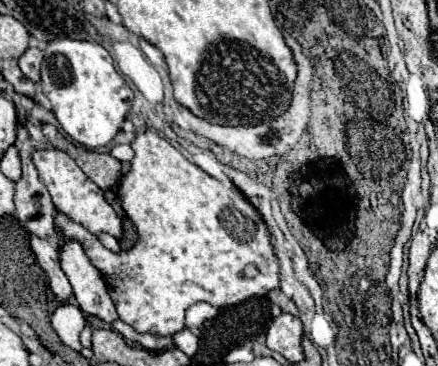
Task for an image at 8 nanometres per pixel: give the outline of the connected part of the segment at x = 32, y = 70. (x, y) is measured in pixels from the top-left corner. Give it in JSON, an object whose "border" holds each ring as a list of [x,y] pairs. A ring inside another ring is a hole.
{"border":[[[28,48],[28,50],[20,56],[20,60],[18,60],[20,70],[24,72],[24,76],[30,78],[30,80],[36,82],[36,84],[40,82],[40,62],[42,62],[42,58],[44,58],[42,50],[38,50],[38,48]]]}

